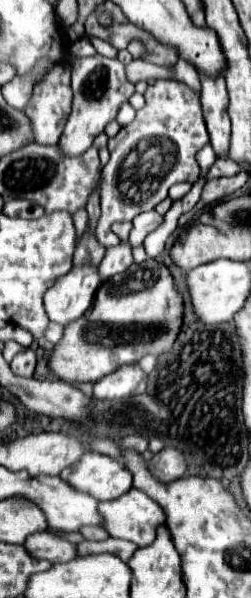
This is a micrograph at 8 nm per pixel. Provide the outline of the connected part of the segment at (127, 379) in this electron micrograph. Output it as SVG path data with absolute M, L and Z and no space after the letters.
M121 367L115 373L99 379L93 387L95 399L129 399L133 395L141 395L147 387L147 375L135 367Z

